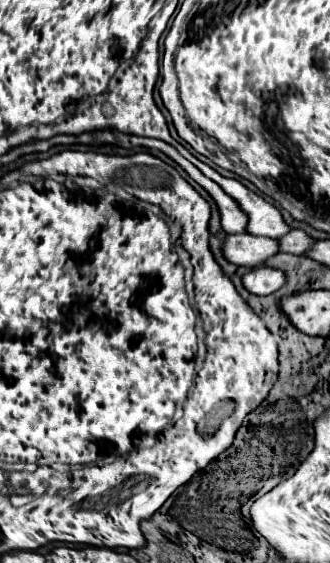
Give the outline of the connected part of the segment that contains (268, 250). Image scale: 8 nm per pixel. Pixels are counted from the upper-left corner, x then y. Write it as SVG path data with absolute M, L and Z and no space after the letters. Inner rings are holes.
M235 234L227 236L223 254L229 262L239 266L263 266L265 260L279 254L279 240L253 234Z

